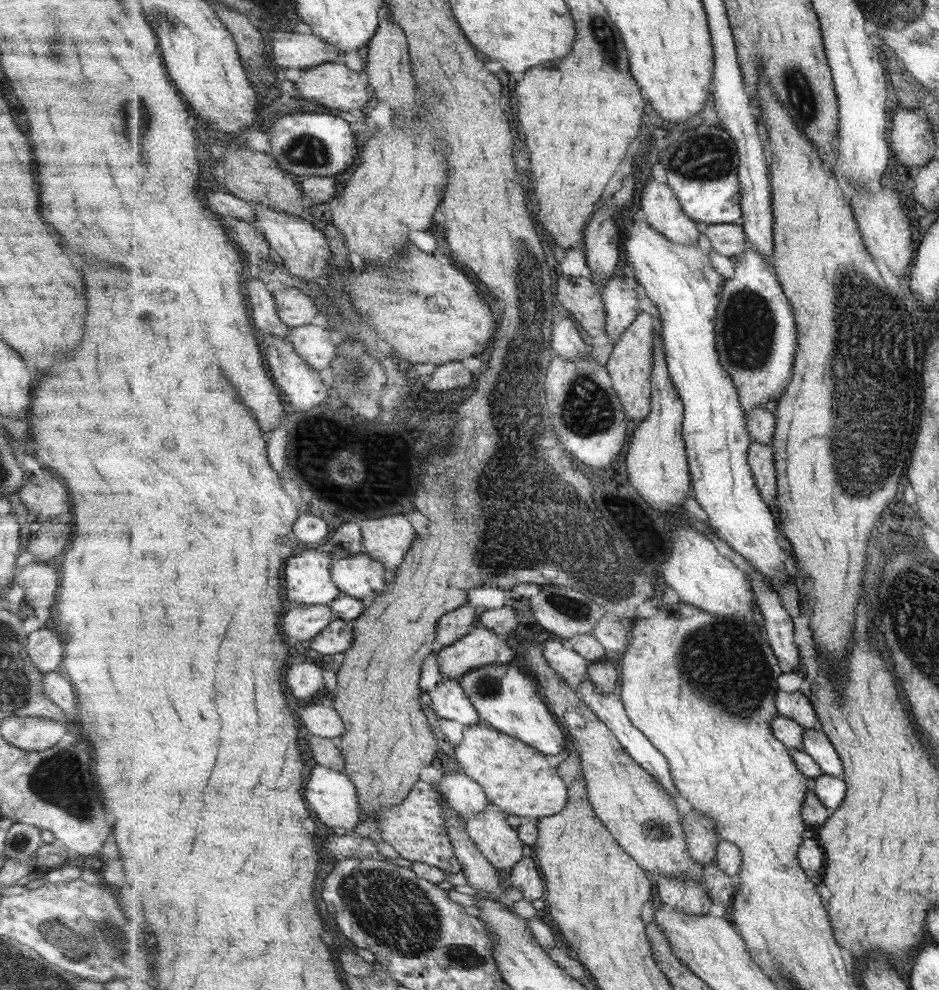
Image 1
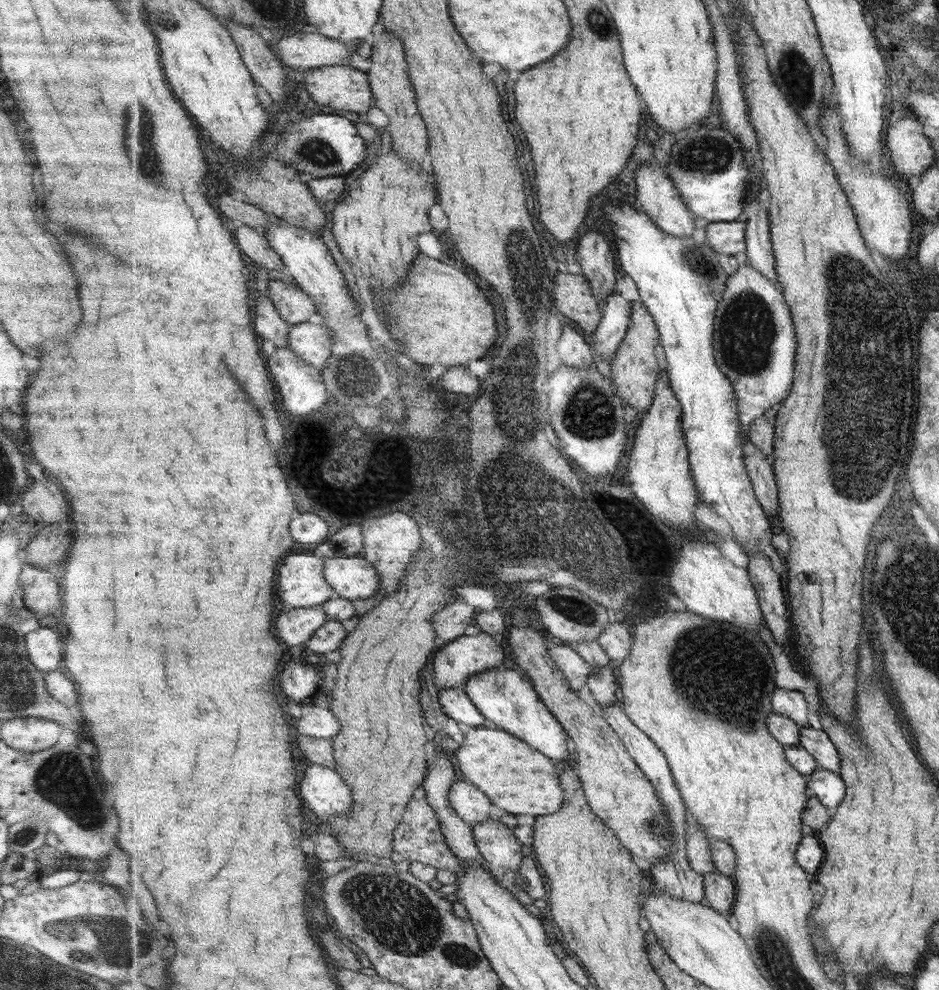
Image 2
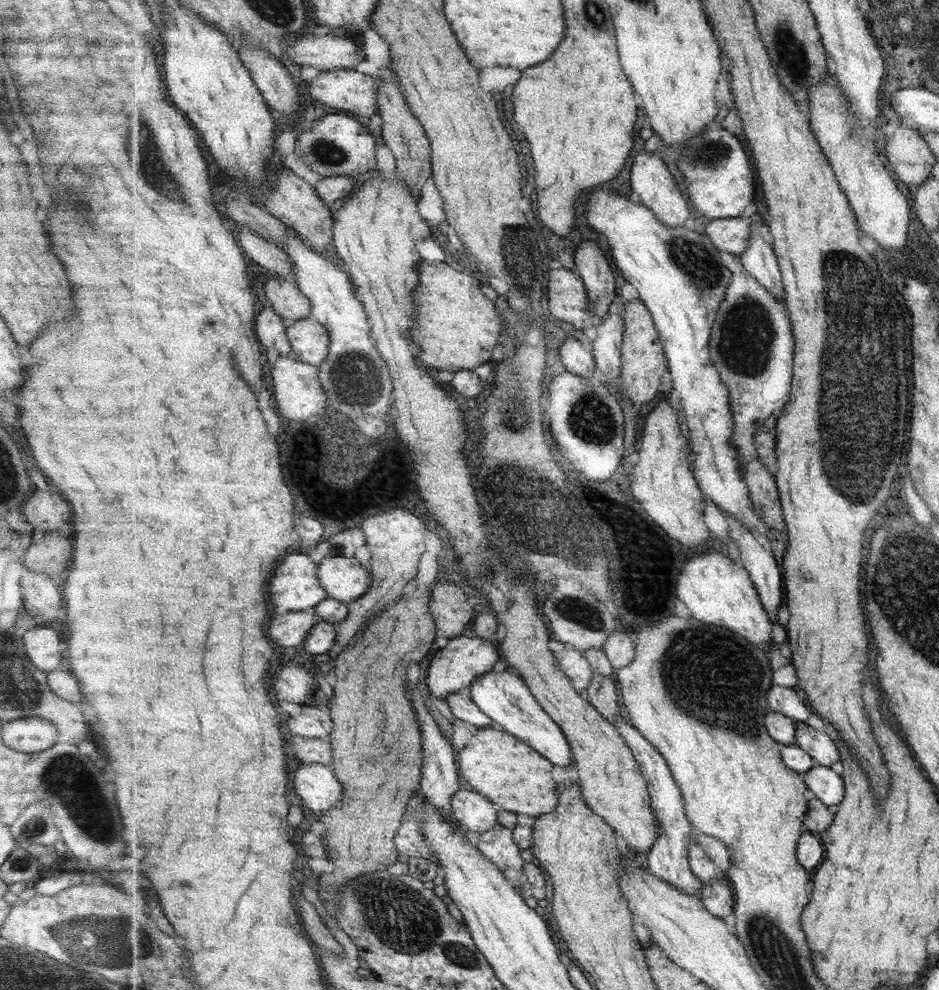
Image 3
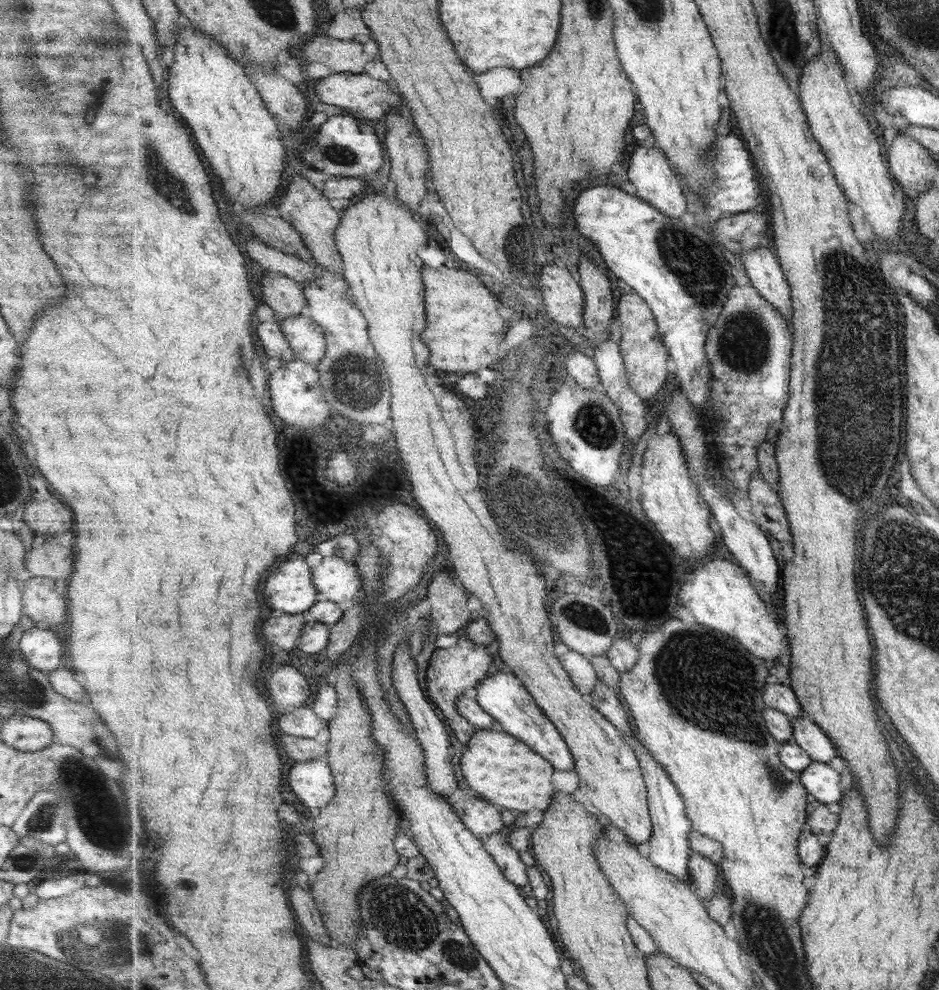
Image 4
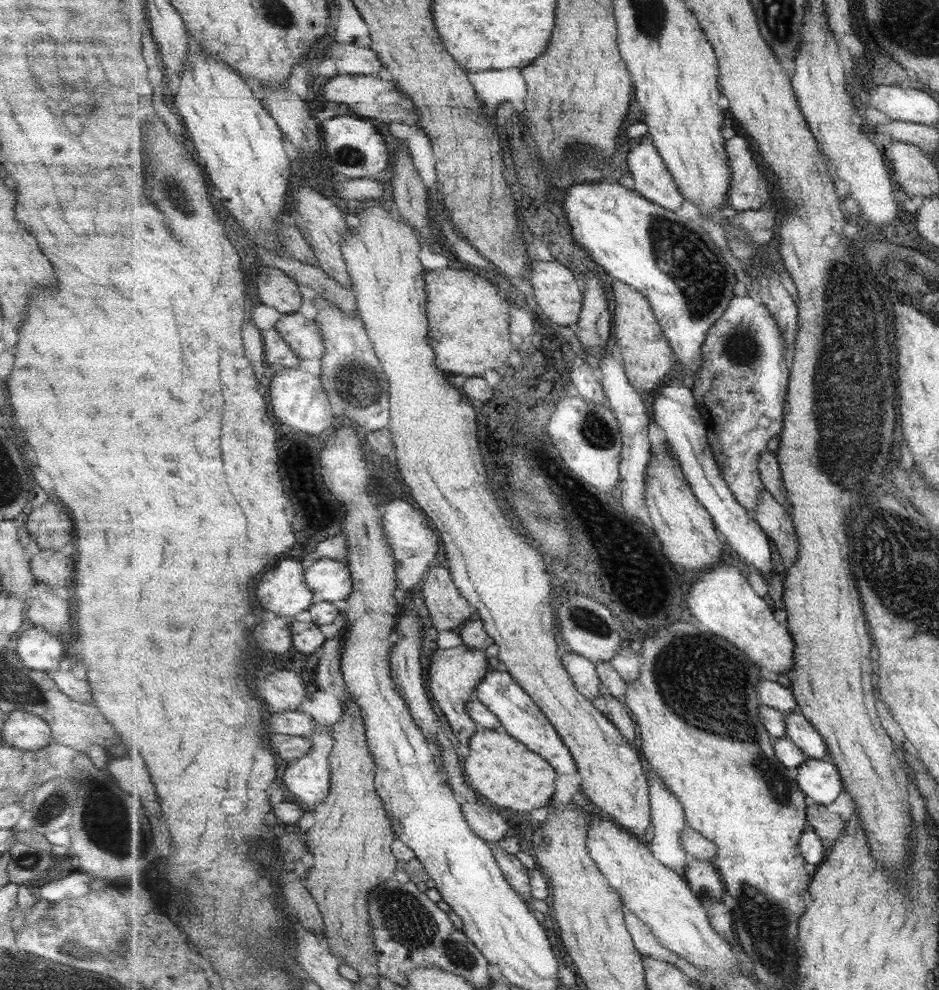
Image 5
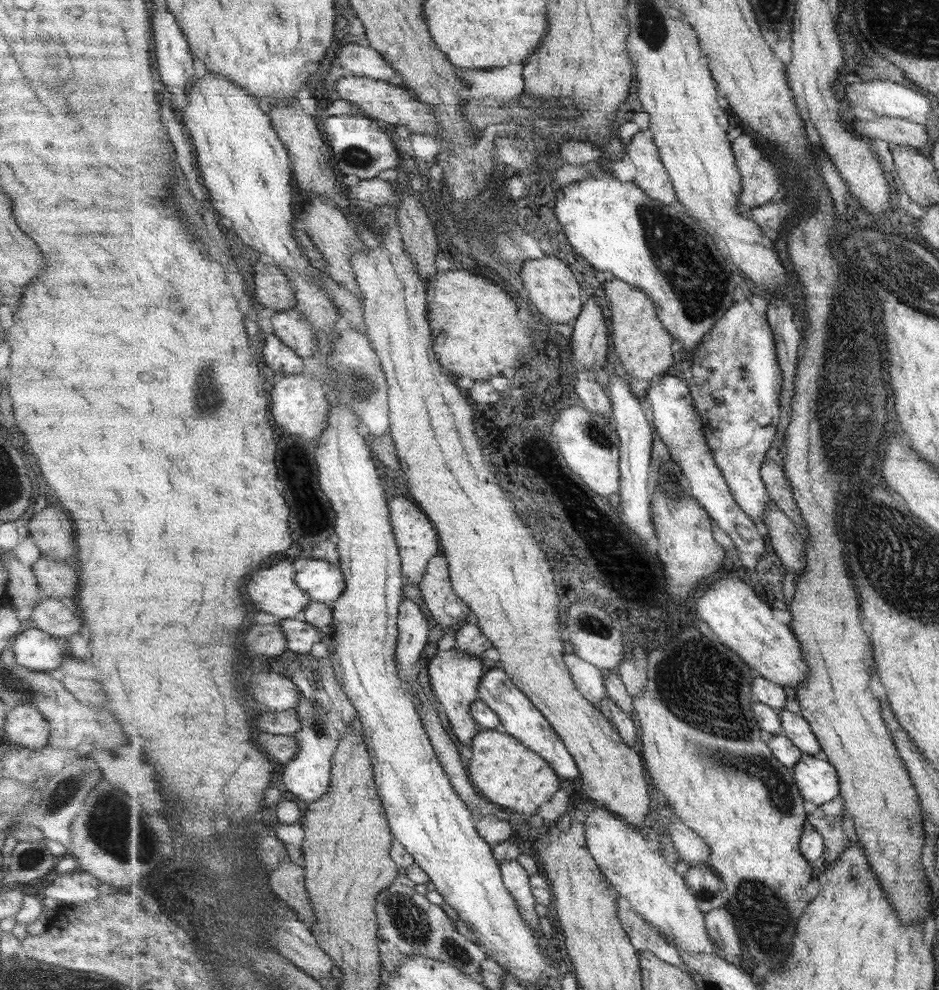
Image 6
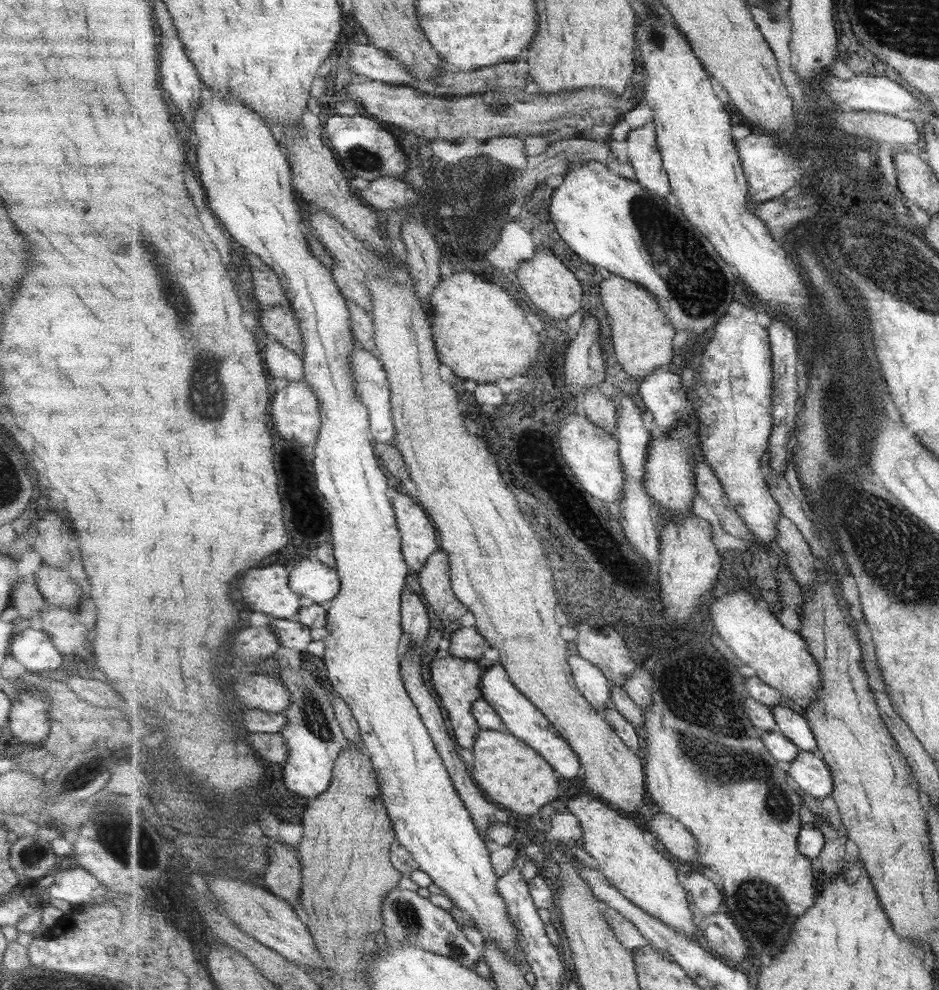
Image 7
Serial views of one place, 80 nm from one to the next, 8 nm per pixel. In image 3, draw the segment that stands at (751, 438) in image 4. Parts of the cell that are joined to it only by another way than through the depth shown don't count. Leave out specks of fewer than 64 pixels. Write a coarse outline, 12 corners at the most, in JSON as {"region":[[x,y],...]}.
{"region":[[735,274],[711,331],[738,463],[792,394],[785,302]]}

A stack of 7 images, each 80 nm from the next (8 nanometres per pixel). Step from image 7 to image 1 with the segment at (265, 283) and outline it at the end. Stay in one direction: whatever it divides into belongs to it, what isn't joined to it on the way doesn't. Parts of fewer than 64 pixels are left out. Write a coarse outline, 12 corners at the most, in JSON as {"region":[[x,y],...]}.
{"region":[[293,285],[272,292],[292,328],[311,324],[319,303]]}

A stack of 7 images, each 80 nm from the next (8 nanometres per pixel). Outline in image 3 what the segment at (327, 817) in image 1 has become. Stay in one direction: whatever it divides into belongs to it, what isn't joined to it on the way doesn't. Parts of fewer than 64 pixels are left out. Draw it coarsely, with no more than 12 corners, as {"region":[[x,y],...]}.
{"region":[[300,764],[294,788],[317,814],[345,797],[332,765]]}

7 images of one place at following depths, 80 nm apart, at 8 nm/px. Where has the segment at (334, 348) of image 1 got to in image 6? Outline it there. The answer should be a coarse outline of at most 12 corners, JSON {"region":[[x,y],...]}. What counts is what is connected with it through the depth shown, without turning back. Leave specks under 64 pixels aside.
{"region":[[300,310],[276,311],[272,332],[303,358],[318,349]]}

